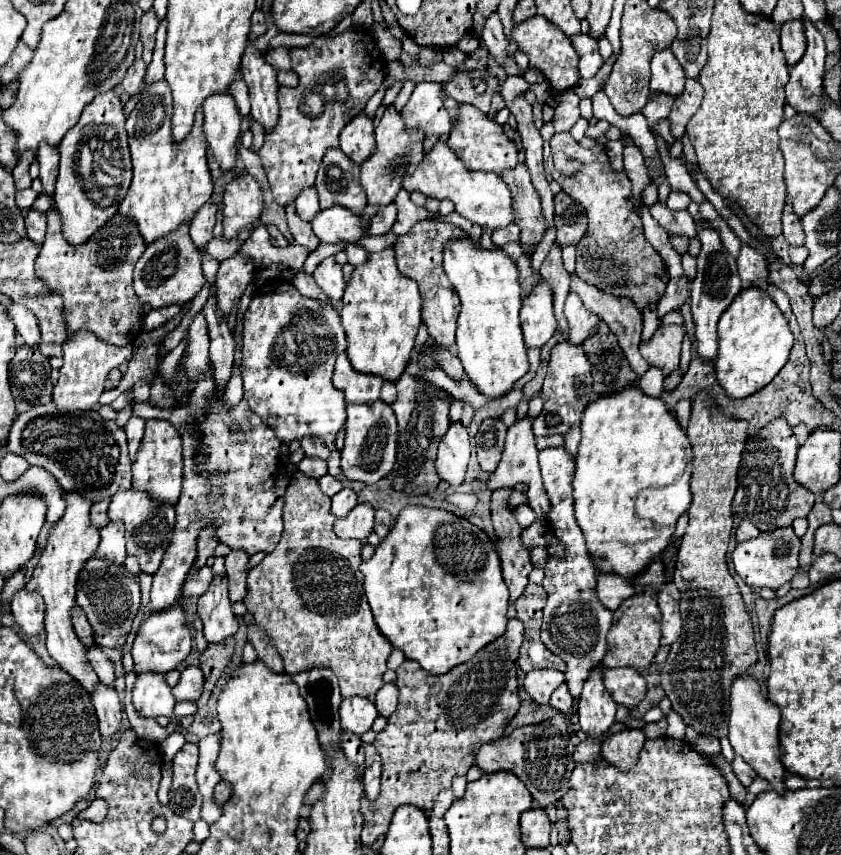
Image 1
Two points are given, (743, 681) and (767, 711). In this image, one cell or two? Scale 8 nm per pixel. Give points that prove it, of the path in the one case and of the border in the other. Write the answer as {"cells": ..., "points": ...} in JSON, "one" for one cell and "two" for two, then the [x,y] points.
{"cells":"one","points":[[749,699]]}

